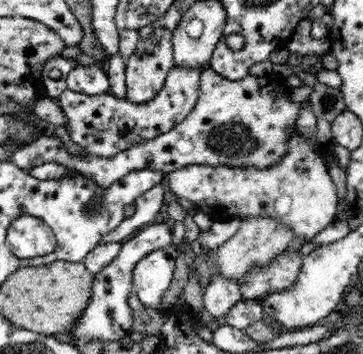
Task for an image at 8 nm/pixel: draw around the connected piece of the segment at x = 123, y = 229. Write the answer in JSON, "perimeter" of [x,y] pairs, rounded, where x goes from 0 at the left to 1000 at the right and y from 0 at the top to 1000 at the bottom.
{"perimeter":[[[449,517],[427,523],[399,548],[375,559],[369,571],[375,599],[355,619],[344,619],[320,647],[292,661],[270,689],[331,684],[331,678],[353,672],[355,661],[375,661],[402,638],[416,636],[421,619],[430,616],[433,605],[441,605],[441,593],[452,582],[455,528]]]}

